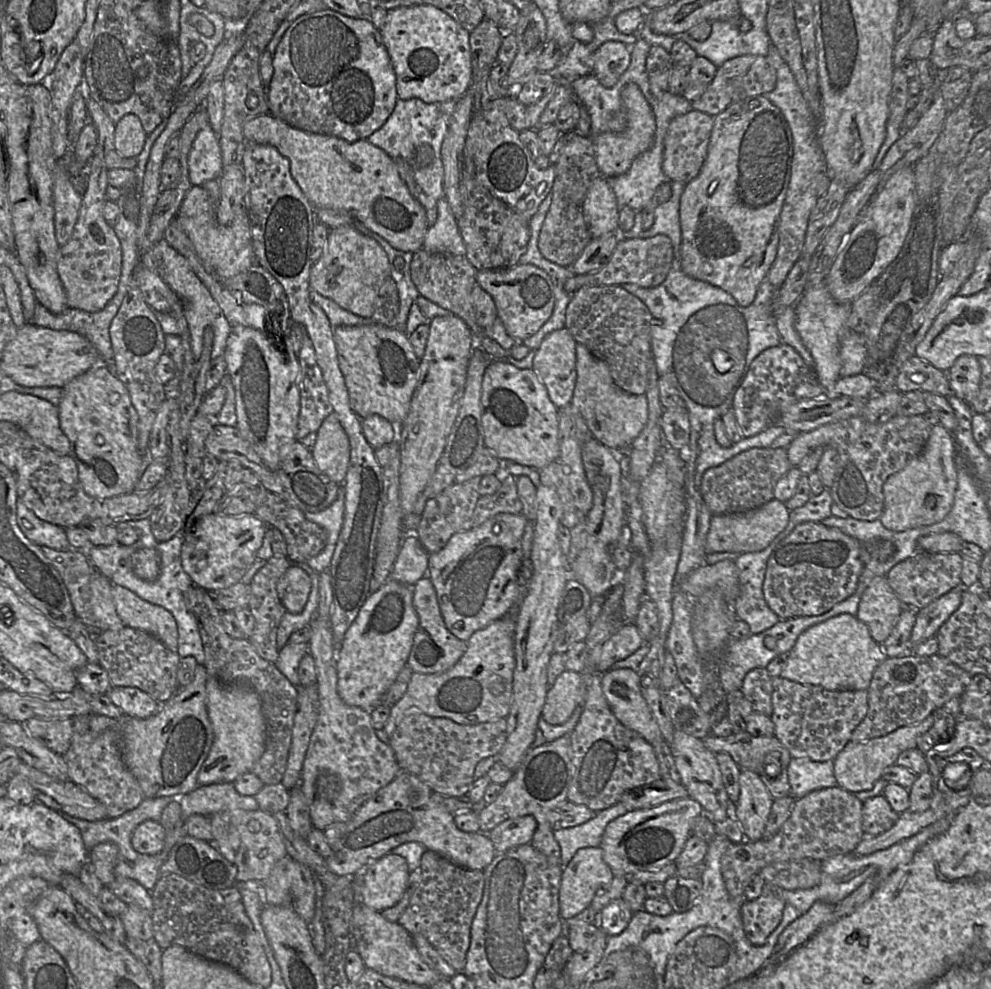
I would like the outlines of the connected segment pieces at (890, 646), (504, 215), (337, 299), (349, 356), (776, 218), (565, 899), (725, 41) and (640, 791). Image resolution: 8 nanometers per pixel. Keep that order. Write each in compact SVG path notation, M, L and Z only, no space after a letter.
M904 606L891 634L881 644L887 657L902 657L912 653L910 636L915 618L916 610Z
M464 157L463 180L467 198L462 216L457 220L466 247L466 257L477 270L499 270L519 264L530 239L529 222L515 213L506 203L494 197L476 178L471 157Z
M343 225L330 228L322 255L310 269L309 285L344 310L361 318L371 318L379 289L390 275L387 254L379 243L353 226Z
M381 324L338 326L333 329L339 368L353 412L362 420L379 415L400 426L406 419L419 378L420 360L408 336Z
M765 95L748 97L734 103L714 117L706 159L697 177L685 186L680 199L679 219L682 238L680 264L682 271L687 276L723 289L742 307L747 307L754 301L759 285L767 278L768 271L776 258L779 243L780 214L791 178L792 161L793 137L789 124L781 110Z
M600 847L578 850L563 870L560 883L559 913L564 925L589 907L593 898L610 885L613 877Z
M751 18L751 29L747 32L741 32L739 30L739 19L721 21L714 20L712 21L712 31L710 36L705 41L697 41L693 39L688 32L679 33L673 35L676 39L682 39L688 43L697 53L697 55L707 58L711 61L716 67L720 67L724 62L729 59L743 56L743 55L761 55L767 56L771 39L767 33L767 24L766 24L766 34L755 34L757 31L757 19Z
M660 778L650 784L625 791L619 803L622 803L630 811L634 811L649 809L688 796L687 790L681 782Z

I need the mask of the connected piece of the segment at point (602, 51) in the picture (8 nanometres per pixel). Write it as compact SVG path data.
M607 41L593 53L593 74L606 88L614 86L631 62L631 46Z

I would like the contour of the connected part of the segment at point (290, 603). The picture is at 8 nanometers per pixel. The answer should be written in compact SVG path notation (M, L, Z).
M292 565L280 577L276 590L286 610L299 614L304 609L312 587L312 580L305 570Z

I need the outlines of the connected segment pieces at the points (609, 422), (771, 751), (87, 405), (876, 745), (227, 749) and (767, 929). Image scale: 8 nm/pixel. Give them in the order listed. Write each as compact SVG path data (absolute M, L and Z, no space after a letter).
M583 344L576 346L577 382L571 404L584 418L594 438L610 450L631 447L633 441L640 435L648 421L647 395L633 395L624 392L613 381L607 364L596 358Z
M747 731L724 737L709 734L702 742L711 752L728 753L740 770L749 770L759 776L765 775L765 764L765 767L780 765L780 768L787 770L791 760L789 751L775 735L753 736Z
M100 363L76 376L63 387L57 407L60 427L70 441L69 454L77 464L85 493L103 499L134 491L149 460L139 449L139 417L129 391L113 370Z
M928 715L919 723L902 726L880 737L864 742L849 741L833 760L833 772L837 785L851 793L870 790L883 771L896 764L900 753L917 748L917 739L925 734L934 724L934 715Z
M208 676L206 707L213 729L213 744L198 776L198 786L233 783L240 775L250 772L265 751L266 720L259 695L252 689L231 687L217 677Z
M765 883L755 900L744 900L740 907L743 930L748 941L754 946L762 946L768 936L778 926L786 901L783 889Z

